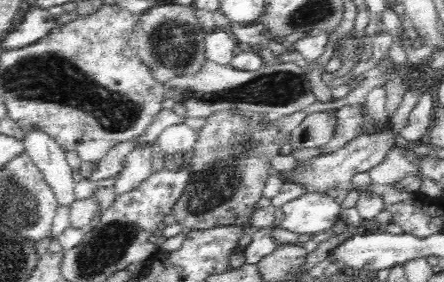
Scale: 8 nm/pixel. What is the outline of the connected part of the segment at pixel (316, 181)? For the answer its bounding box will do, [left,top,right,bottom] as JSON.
[281,128,400,194]

